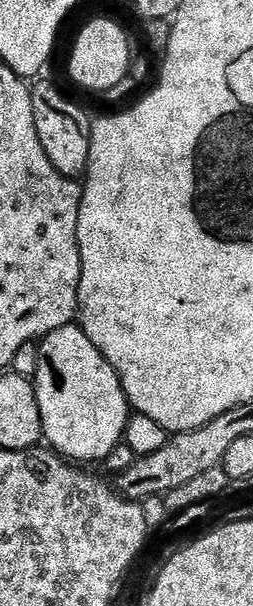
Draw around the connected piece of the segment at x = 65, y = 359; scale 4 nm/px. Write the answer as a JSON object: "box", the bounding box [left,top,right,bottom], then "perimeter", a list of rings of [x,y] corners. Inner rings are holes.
{"box":[33,323,132,462],"perimeter":[[[77,323],[64,326],[60,330],[52,330],[52,334],[42,337],[37,347],[39,364],[33,382],[36,402],[40,406],[40,422],[45,443],[57,455],[70,462],[82,462],[78,460],[104,462],[108,454],[112,454],[112,450],[116,450],[116,446],[123,443],[122,435],[132,414],[116,370],[112,370],[104,354],[100,354],[100,350],[92,346],[88,334],[84,334],[84,330]]]}

